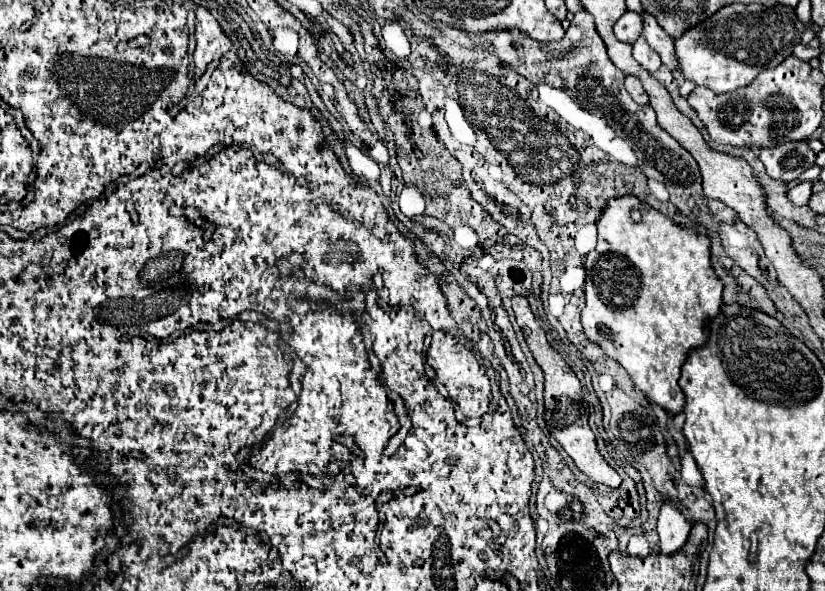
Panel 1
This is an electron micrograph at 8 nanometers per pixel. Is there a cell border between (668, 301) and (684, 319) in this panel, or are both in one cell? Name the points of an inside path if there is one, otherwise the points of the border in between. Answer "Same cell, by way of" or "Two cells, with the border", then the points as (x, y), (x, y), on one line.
Same cell, by way of (672, 314)

